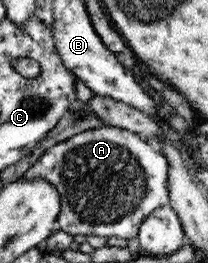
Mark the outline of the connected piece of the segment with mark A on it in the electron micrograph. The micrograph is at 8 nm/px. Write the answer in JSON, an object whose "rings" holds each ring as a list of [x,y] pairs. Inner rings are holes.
{"rings":[[[107,124],[79,132],[46,150],[29,170],[25,179],[45,179],[53,184],[61,198],[61,212],[57,216],[59,231],[71,235],[119,236],[131,240],[139,234],[139,226],[153,210],[169,205],[169,161],[137,134]]]}

